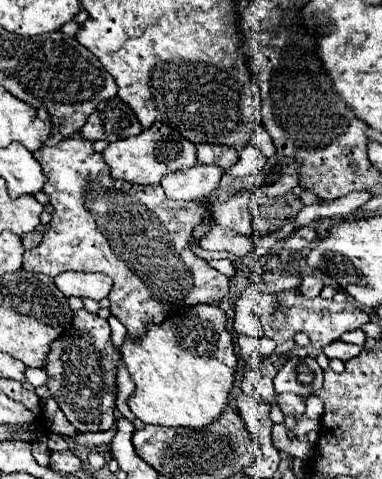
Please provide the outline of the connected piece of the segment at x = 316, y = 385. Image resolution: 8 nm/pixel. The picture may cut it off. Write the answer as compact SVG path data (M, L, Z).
M290 357L274 377L276 393L294 393L298 397L322 389L322 369L314 357Z

